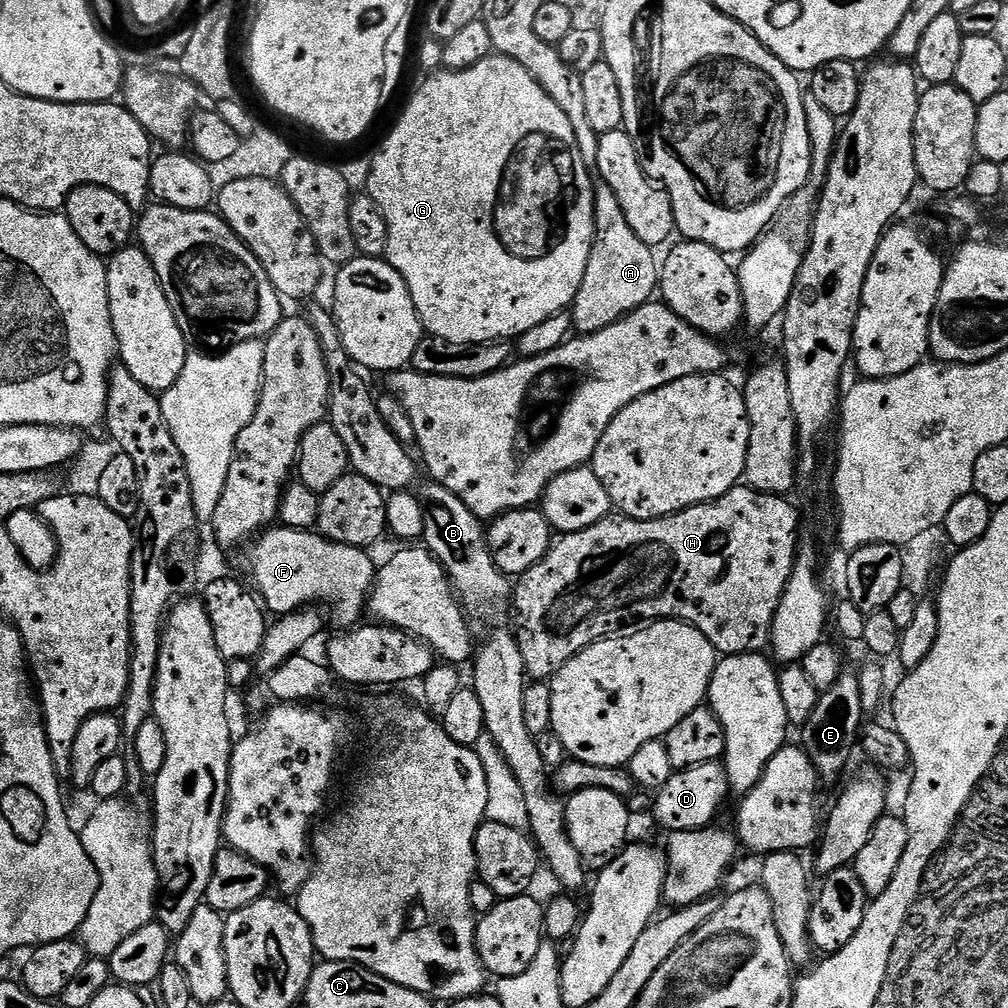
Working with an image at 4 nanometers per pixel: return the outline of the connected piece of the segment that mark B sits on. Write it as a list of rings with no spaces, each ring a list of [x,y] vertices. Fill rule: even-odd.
[[[421,483],[418,488],[422,510],[426,514],[423,543],[448,573],[467,619],[472,622],[477,620],[488,628],[496,628],[481,644],[479,641],[474,652],[474,663],[471,665],[473,668],[470,684],[482,702],[485,733],[494,738],[498,750],[502,750],[502,758],[510,762],[510,770],[514,770],[514,778],[518,778],[522,794],[526,794],[530,835],[541,857],[546,861],[546,868],[556,875],[558,883],[565,884],[568,888],[580,888],[584,884],[586,861],[580,857],[578,850],[574,850],[574,842],[570,842],[564,817],[565,801],[550,787],[550,772],[544,769],[544,756],[536,745],[539,744],[537,737],[532,736],[530,730],[526,730],[526,717],[522,711],[522,698],[526,687],[522,650],[515,635],[500,628],[510,620],[513,585],[494,562],[492,552],[488,549],[486,528],[481,517],[474,515],[453,492],[446,490],[444,484],[427,483]]]

